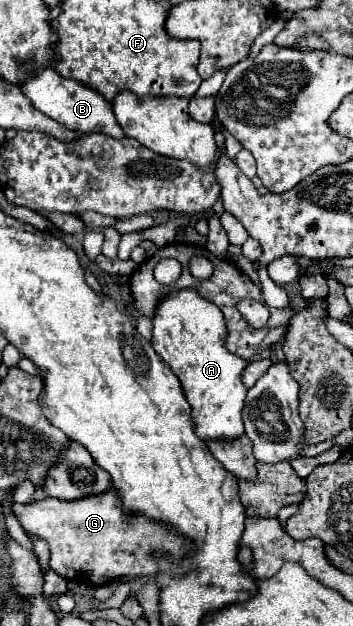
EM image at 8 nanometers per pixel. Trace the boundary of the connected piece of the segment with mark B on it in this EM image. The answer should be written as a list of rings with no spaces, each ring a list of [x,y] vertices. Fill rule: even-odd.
[[[53,68],[39,70],[37,76],[29,78],[29,82],[21,84],[21,90],[25,92],[27,98],[31,98],[33,106],[37,110],[47,114],[55,122],[67,126],[69,130],[75,130],[75,132],[81,132],[81,134],[105,134],[105,136],[109,134],[111,138],[125,138],[125,132],[121,130],[119,122],[115,120],[111,102],[107,102],[93,88],[89,88],[89,86],[77,82],[77,80],[63,78]]]

